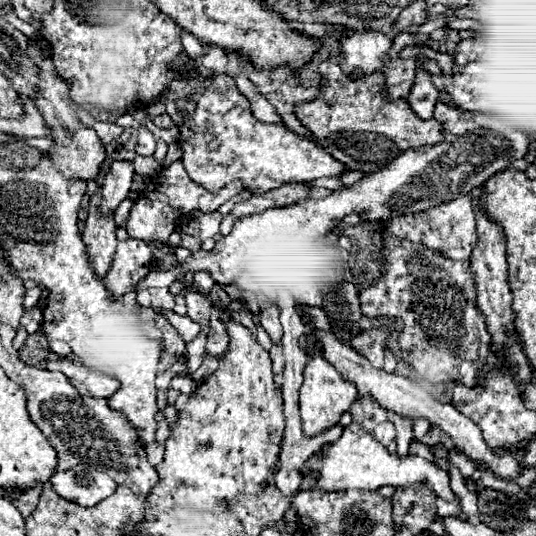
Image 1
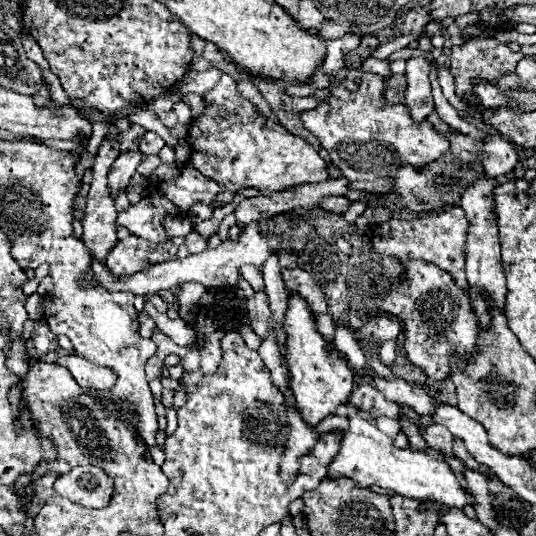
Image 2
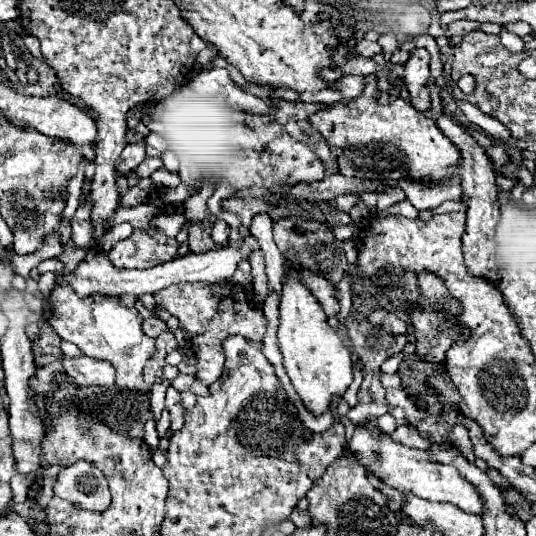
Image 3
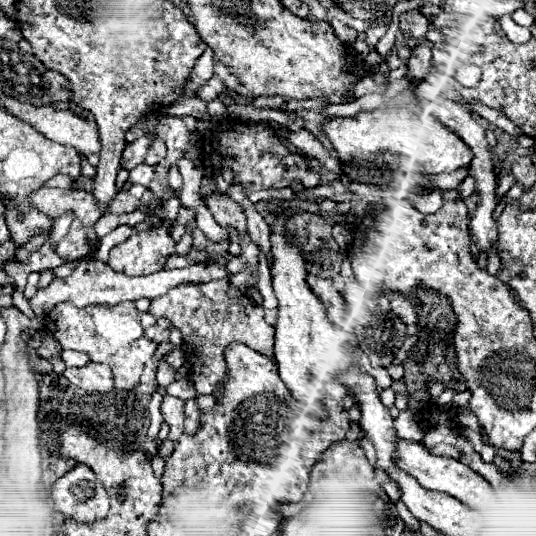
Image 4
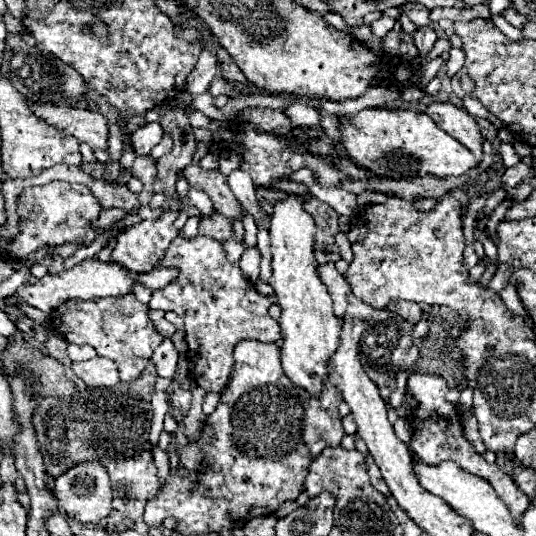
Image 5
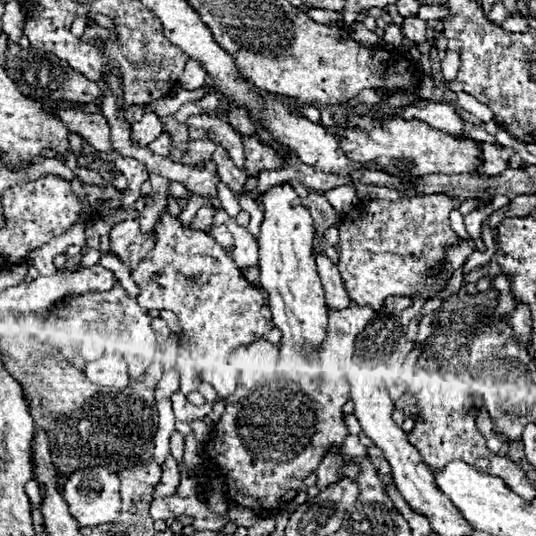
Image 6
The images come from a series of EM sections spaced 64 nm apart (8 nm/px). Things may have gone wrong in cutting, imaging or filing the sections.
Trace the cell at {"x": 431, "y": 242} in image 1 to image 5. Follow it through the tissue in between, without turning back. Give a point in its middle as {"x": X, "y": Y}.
{"x": 401, "y": 254}

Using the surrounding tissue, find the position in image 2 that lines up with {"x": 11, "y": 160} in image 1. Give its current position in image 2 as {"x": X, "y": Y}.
{"x": 2, "y": 158}

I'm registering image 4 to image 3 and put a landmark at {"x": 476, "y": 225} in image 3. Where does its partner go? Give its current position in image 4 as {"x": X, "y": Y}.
{"x": 479, "y": 219}

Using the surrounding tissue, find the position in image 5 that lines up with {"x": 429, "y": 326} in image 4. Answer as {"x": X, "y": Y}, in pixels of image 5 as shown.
{"x": 426, "y": 332}

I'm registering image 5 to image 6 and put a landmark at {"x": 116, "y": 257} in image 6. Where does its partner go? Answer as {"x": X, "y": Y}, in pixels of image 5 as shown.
{"x": 124, "y": 258}

